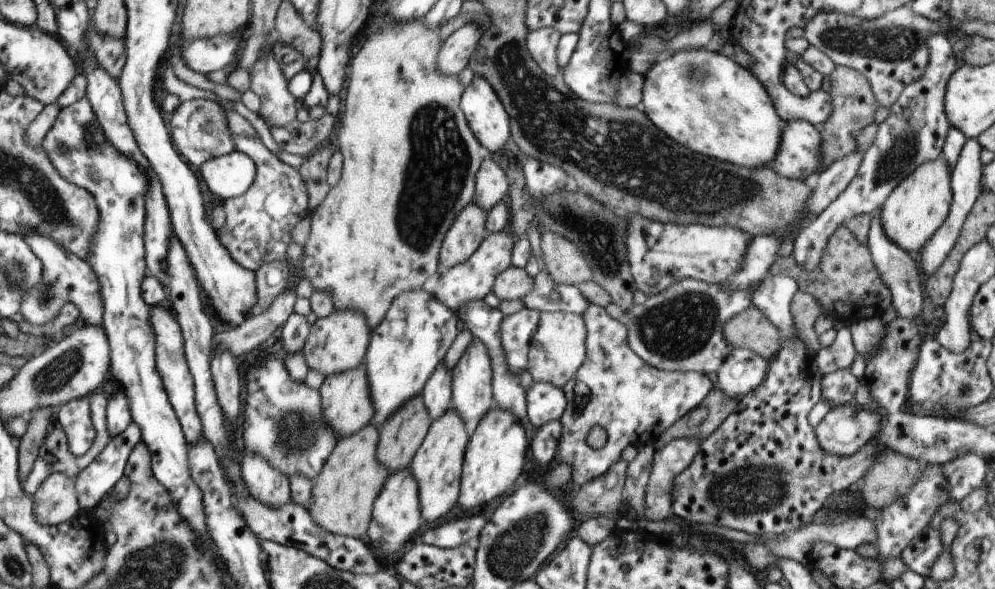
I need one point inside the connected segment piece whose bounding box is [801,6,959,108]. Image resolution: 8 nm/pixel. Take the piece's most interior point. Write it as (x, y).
(890, 52)

